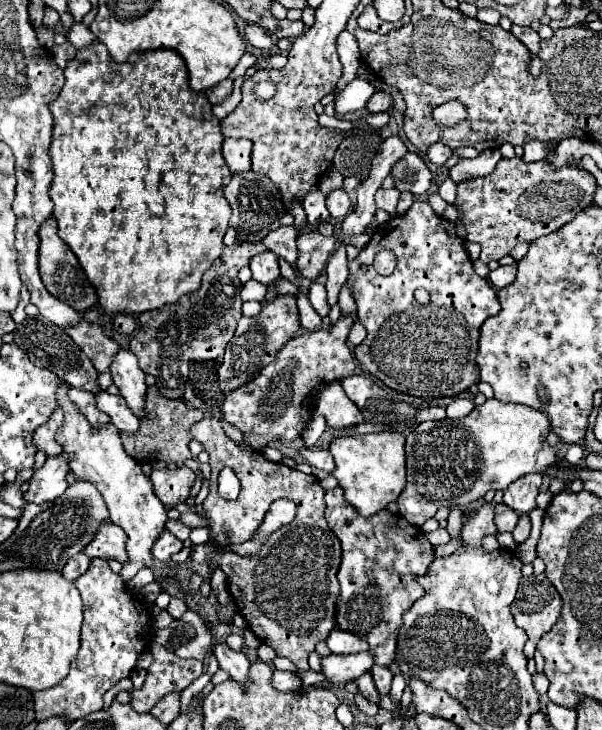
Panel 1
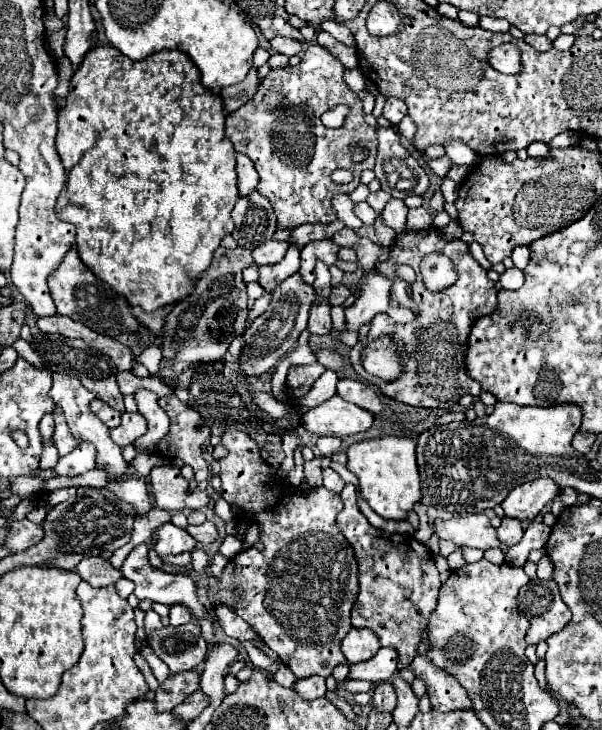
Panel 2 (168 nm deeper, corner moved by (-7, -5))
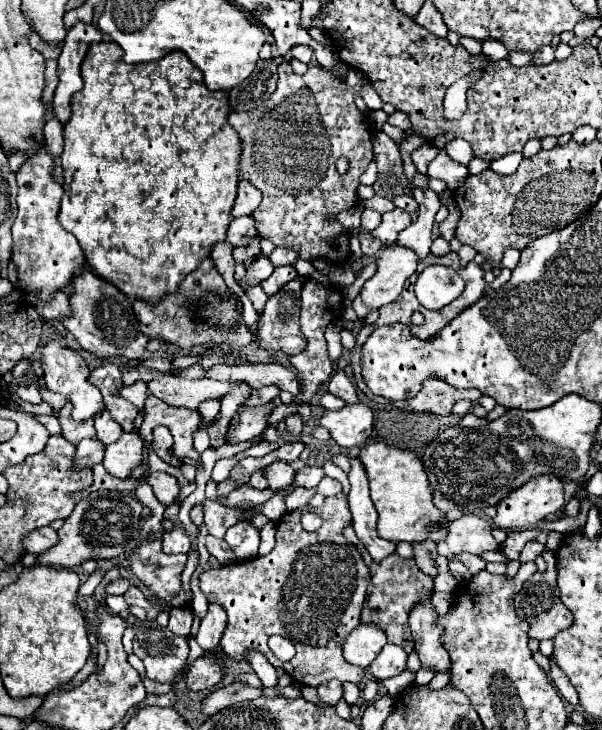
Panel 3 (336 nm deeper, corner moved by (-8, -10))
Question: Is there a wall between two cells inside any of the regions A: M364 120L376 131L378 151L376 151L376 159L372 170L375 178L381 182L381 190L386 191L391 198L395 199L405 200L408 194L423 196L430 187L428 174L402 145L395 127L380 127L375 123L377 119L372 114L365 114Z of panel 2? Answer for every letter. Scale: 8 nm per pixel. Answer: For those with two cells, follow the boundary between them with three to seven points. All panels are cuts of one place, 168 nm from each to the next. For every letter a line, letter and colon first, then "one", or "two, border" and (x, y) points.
A: one

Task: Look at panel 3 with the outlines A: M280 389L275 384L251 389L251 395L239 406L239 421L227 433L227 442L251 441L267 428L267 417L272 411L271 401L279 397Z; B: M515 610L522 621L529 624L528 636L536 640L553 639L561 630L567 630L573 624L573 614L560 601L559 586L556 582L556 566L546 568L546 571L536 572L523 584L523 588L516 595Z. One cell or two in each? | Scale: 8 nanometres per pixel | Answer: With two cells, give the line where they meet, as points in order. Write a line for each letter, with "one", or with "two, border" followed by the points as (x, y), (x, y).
A: two, border (270, 403), (267, 402), (254, 407), (246, 406), (240, 410)
B: one

